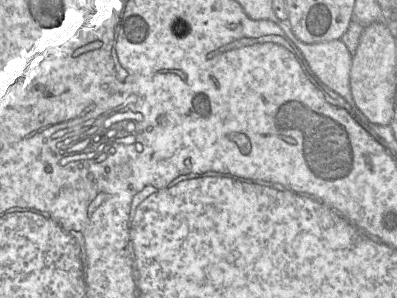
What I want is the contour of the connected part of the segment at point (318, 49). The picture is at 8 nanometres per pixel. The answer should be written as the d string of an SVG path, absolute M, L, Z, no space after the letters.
M290 28L290 40L303 55L313 74L325 85L349 104L357 107L350 87L352 54L339 40L307 44L300 41Z

